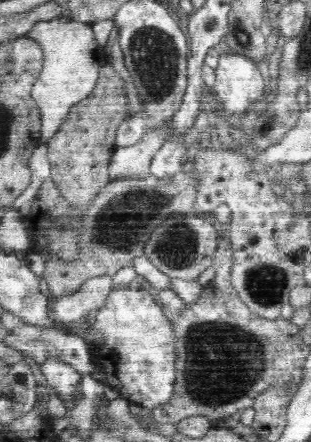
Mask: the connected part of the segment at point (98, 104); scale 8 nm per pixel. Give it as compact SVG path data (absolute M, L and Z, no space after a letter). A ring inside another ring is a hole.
M110 63L99 71L95 89L91 95L71 107L67 119L59 131L46 142L51 162L49 177L57 184L59 193L67 198L74 211L86 210L91 199L109 183L108 167L115 153L115 133L125 117L129 117L129 103L125 94L125 81Z

